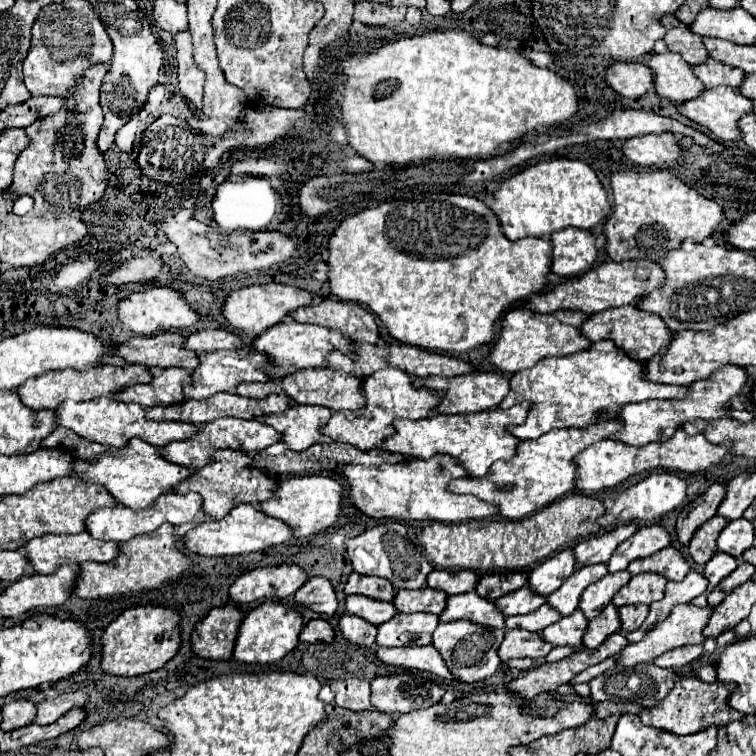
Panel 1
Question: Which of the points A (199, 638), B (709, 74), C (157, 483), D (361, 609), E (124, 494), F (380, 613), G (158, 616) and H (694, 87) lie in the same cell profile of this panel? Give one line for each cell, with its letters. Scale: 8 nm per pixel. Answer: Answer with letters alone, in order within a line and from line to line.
A
B
C E
D F
G
H

